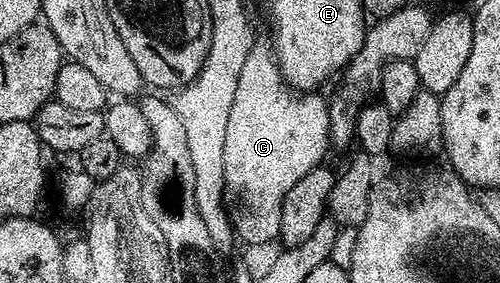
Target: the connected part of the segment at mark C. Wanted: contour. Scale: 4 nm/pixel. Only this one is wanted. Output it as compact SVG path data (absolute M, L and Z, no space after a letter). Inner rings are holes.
M258 41L249 50L247 60L239 72L239 88L235 88L235 100L231 100L231 116L227 116L227 140L223 140L223 168L225 185L237 193L235 210L235 234L238 239L261 246L274 241L279 232L281 200L312 166L324 163L329 144L329 104L317 92L294 92L277 67L273 47L268 41Z

